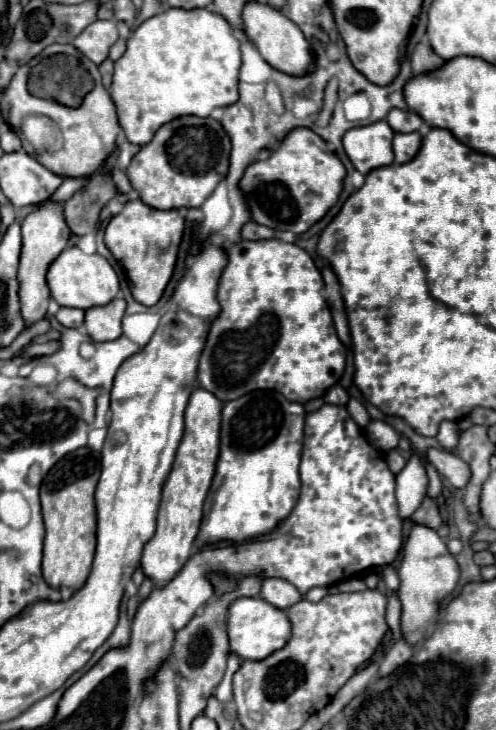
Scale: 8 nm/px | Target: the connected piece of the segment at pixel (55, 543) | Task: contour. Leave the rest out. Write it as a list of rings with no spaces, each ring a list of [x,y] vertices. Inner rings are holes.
[[[86,468],[78,480],[70,480],[66,488],[58,488],[58,492],[50,492],[50,488],[40,490],[42,500],[42,516],[46,524],[46,538],[44,538],[44,558],[42,558],[42,574],[44,580],[52,588],[68,586],[72,590],[82,588],[86,582],[94,550],[96,550],[96,504],[94,504],[94,490],[98,484],[100,472],[94,468]]]

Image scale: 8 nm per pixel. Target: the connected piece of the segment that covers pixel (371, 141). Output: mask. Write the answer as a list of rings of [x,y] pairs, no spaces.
[[[374,122],[368,126],[352,128],[344,134],[344,150],[360,174],[368,174],[374,168],[394,162],[392,140],[394,132],[388,122]]]

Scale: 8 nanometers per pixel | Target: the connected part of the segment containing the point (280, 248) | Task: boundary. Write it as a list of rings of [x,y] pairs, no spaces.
[[[242,240],[228,248],[228,266],[224,268],[218,282],[218,302],[222,306],[220,316],[212,322],[200,366],[198,382],[210,394],[218,396],[222,404],[244,396],[254,390],[276,390],[294,400],[306,404],[308,400],[324,396],[324,392],[334,386],[346,362],[346,352],[336,336],[330,308],[322,296],[324,280],[314,266],[306,250],[296,244],[272,240]]]

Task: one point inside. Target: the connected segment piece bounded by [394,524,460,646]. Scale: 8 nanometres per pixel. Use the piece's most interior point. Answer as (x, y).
(428, 573)

